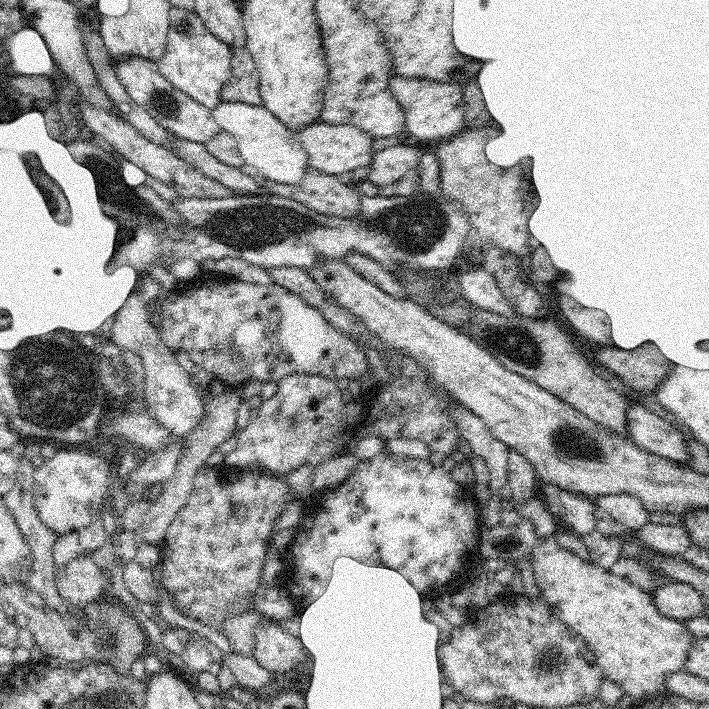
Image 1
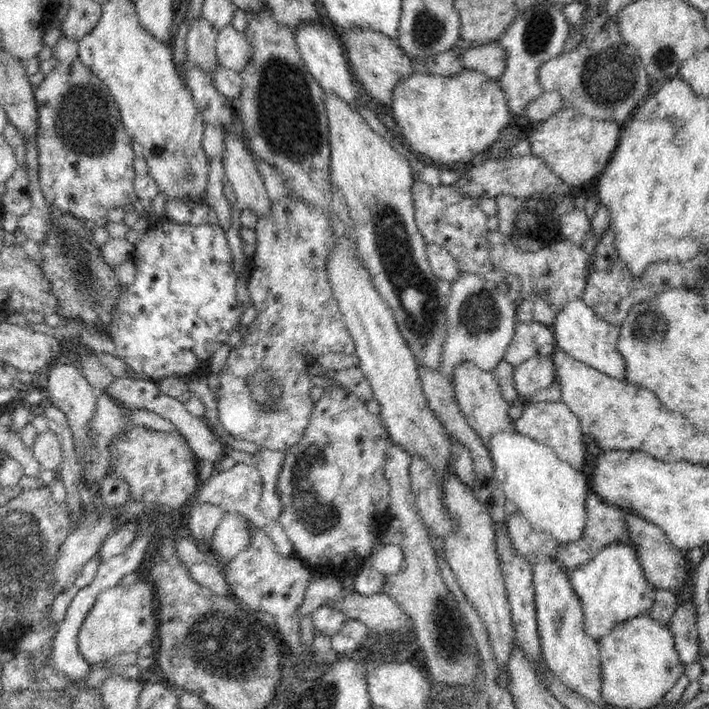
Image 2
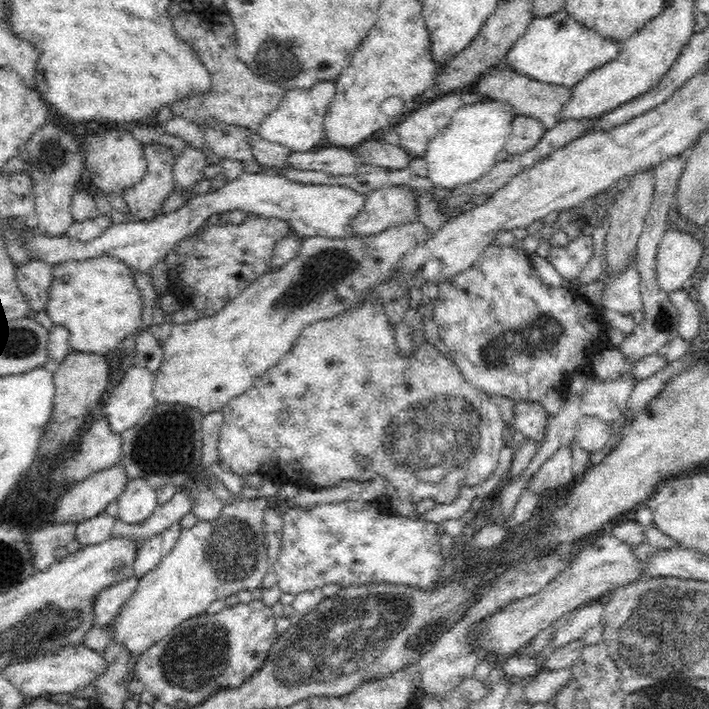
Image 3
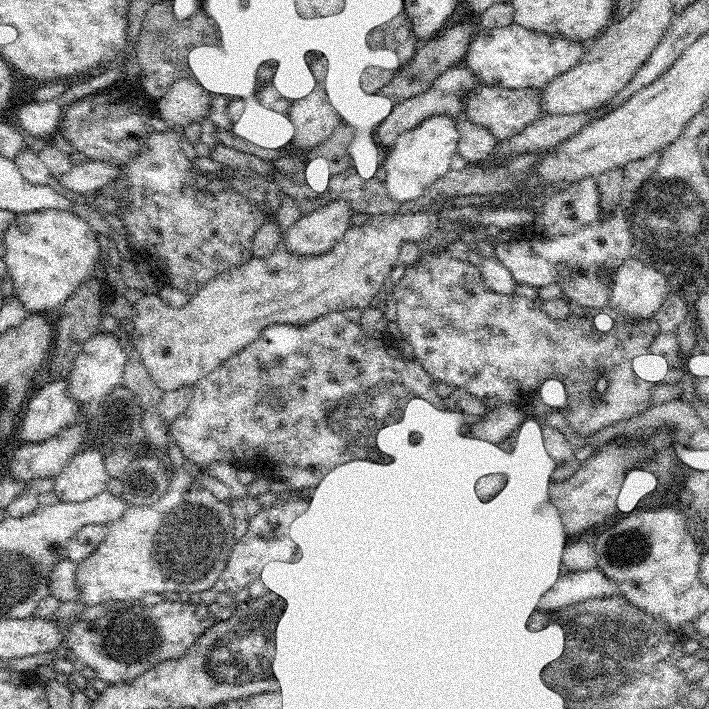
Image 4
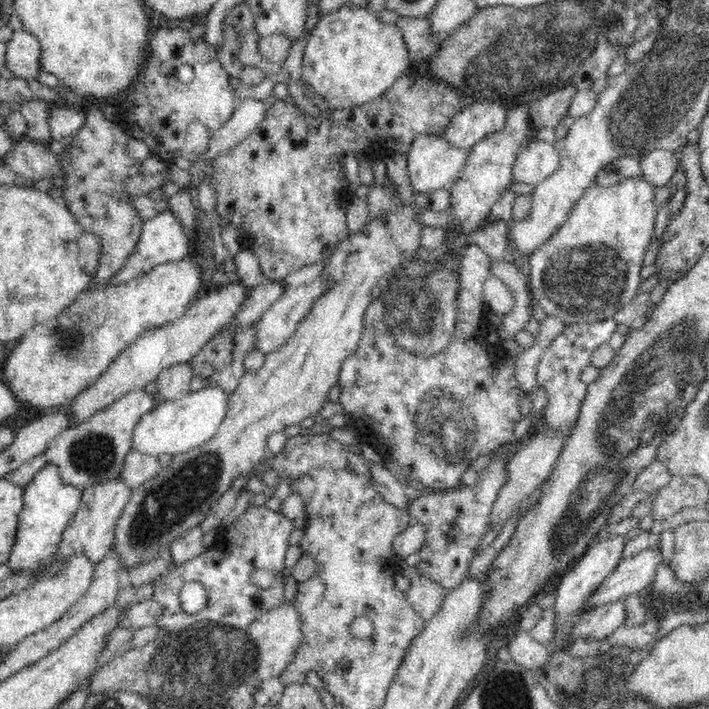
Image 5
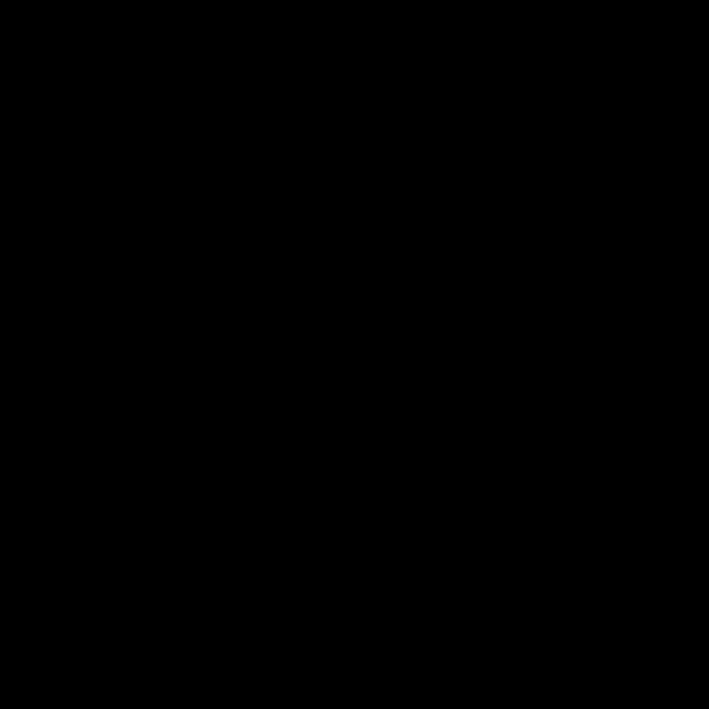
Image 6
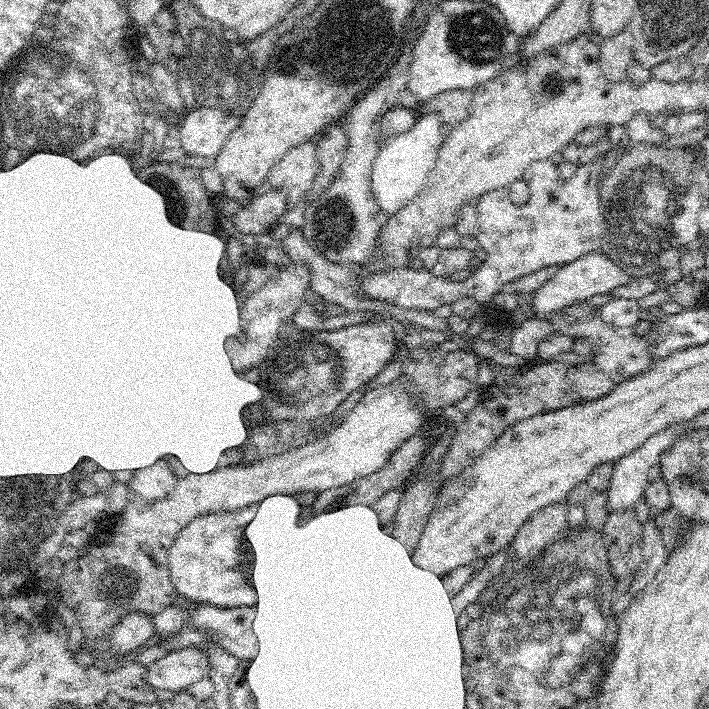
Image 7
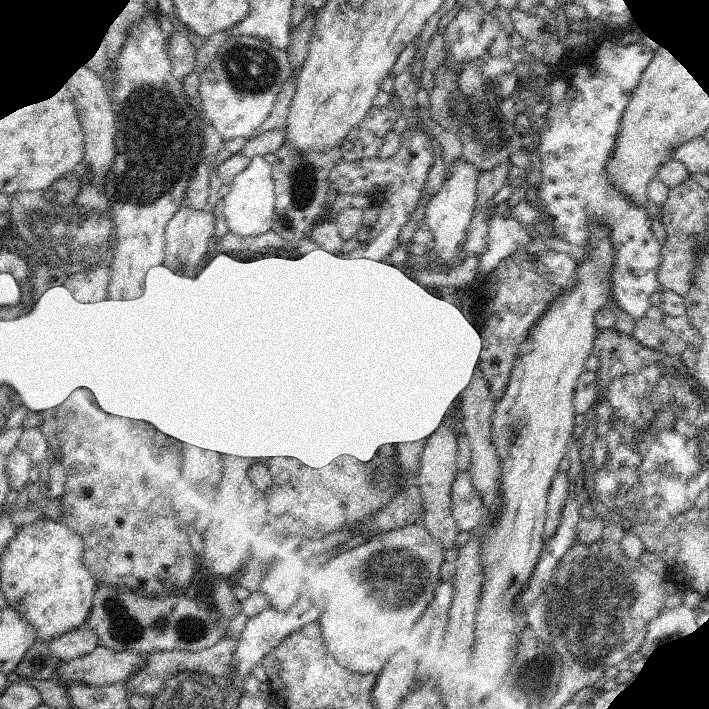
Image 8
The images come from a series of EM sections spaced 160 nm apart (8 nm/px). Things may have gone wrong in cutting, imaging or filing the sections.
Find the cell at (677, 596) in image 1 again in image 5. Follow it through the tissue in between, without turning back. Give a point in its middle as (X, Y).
(659, 168)

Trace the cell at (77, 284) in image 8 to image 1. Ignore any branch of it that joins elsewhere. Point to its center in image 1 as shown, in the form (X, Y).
(435, 112)

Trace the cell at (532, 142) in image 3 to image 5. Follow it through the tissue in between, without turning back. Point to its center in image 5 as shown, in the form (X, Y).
(138, 469)

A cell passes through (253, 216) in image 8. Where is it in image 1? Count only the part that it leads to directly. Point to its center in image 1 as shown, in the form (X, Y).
(266, 144)

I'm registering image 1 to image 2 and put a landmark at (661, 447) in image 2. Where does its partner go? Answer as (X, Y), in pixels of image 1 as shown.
(330, 47)

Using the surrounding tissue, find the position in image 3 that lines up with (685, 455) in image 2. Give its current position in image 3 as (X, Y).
(412, 11)

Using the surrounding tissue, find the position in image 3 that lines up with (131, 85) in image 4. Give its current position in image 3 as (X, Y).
(160, 107)

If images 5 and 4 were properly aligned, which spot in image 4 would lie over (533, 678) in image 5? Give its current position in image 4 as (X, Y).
(602, 577)

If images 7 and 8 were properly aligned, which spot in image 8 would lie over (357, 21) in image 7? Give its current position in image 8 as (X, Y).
(144, 121)

